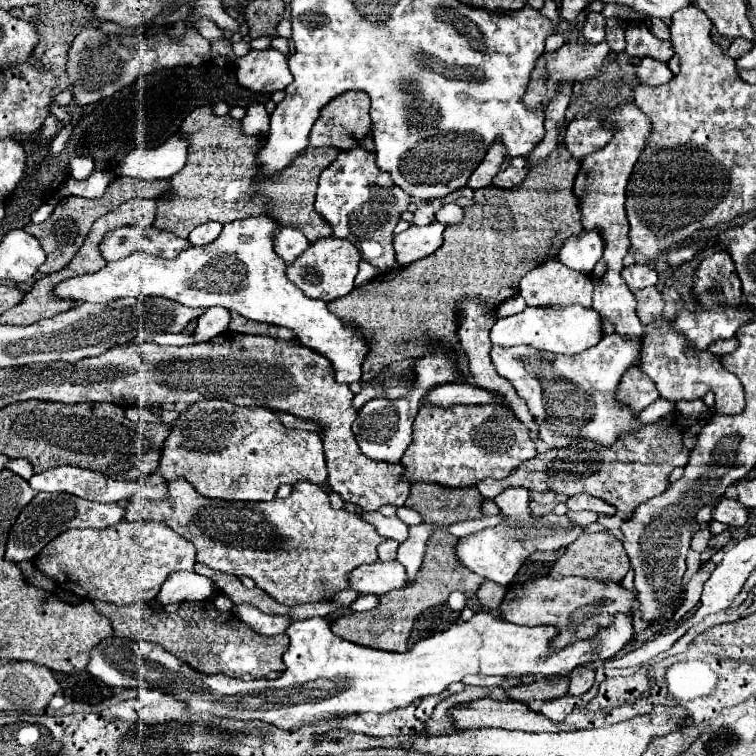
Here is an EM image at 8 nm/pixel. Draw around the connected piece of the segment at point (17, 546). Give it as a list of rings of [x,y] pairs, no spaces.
[[[35,494],[35,498],[17,516],[5,546],[5,560],[21,562],[35,558],[53,538],[71,528],[109,528],[123,518],[123,508],[117,504],[101,504],[81,500],[71,494]]]

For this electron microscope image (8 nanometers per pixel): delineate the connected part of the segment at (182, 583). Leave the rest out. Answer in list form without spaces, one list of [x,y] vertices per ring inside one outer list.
[[[173,572],[157,594],[157,602],[161,606],[181,604],[181,602],[199,602],[213,600],[217,596],[217,588],[213,580],[207,580],[195,572]]]

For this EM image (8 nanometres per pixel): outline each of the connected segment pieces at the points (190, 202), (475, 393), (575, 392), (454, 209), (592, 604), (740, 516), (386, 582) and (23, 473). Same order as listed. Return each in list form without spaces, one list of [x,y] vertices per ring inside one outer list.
[[[201,106],[183,120],[181,138],[189,142],[187,164],[181,172],[169,178],[169,196],[157,198],[157,216],[153,222],[157,228],[171,230],[177,236],[187,238],[195,226],[209,220],[229,224],[239,218],[267,214],[281,226],[301,230],[309,242],[333,234],[331,226],[315,210],[313,202],[319,174],[335,160],[339,154],[337,148],[307,146],[307,150],[301,152],[289,168],[285,168],[285,172],[277,172],[277,176],[255,184],[255,178],[259,176],[257,152],[265,146],[267,136],[245,136],[239,120],[217,116],[211,106]]]
[[[453,382],[453,384],[437,386],[437,388],[429,390],[425,400],[431,406],[441,406],[441,408],[451,408],[455,404],[471,404],[471,406],[473,404],[491,404],[491,402],[501,404],[501,400],[493,392],[487,392],[487,390],[467,384],[467,382]]]
[[[619,334],[603,336],[597,346],[587,348],[585,352],[575,356],[541,352],[529,346],[493,346],[490,357],[497,374],[507,378],[517,394],[527,402],[531,414],[539,424],[539,438],[549,448],[571,446],[585,438],[595,440],[603,446],[611,446],[617,436],[635,432],[645,424],[653,424],[675,408],[675,404],[667,400],[657,400],[655,404],[647,406],[637,418],[629,408],[617,408],[615,388],[621,382],[621,376],[641,358],[641,342],[625,340]]]
[[[445,204],[439,208],[439,212],[435,214],[435,220],[449,226],[449,224],[457,224],[463,218],[463,210],[457,204]]]
[[[543,576],[531,580],[523,586],[511,586],[505,594],[505,600],[499,606],[501,616],[515,624],[535,626],[535,624],[551,624],[559,630],[555,638],[555,646],[563,648],[575,640],[585,640],[597,634],[599,626],[609,626],[615,614],[633,610],[635,594],[627,592],[621,584],[605,584],[593,578],[563,578],[553,580],[551,576]]]
[[[721,498],[717,508],[713,510],[713,520],[725,522],[729,526],[743,526],[751,514],[751,508],[743,506],[739,500]]]
[[[397,560],[393,562],[373,562],[363,564],[351,572],[351,588],[361,594],[387,594],[395,588],[403,588],[407,584],[405,566]]]
[[[25,458],[11,460],[11,462],[7,464],[7,470],[11,470],[11,472],[19,474],[19,476],[21,476],[21,478],[25,478],[25,480],[29,480],[29,478],[33,476],[33,466],[31,466],[31,464],[29,464],[29,460],[25,460]]]

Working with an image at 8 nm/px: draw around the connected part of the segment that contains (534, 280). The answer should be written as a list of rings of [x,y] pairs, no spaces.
[[[549,260],[529,270],[521,278],[519,294],[529,306],[539,304],[583,304],[591,306],[593,282],[587,274],[565,268],[559,260]]]

